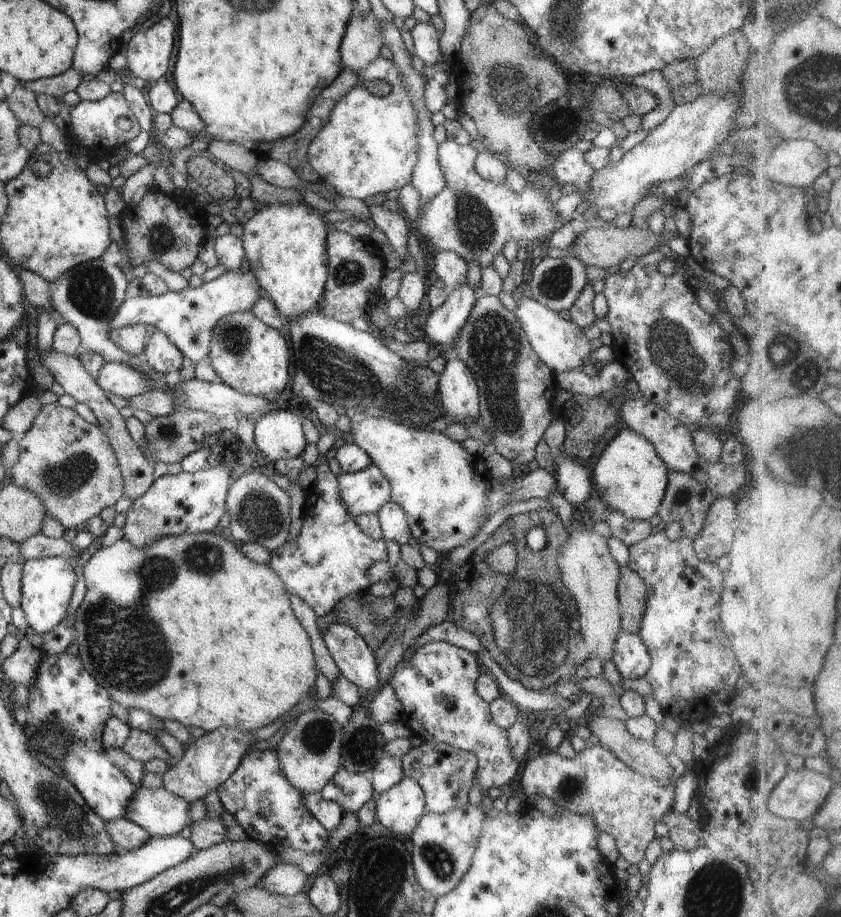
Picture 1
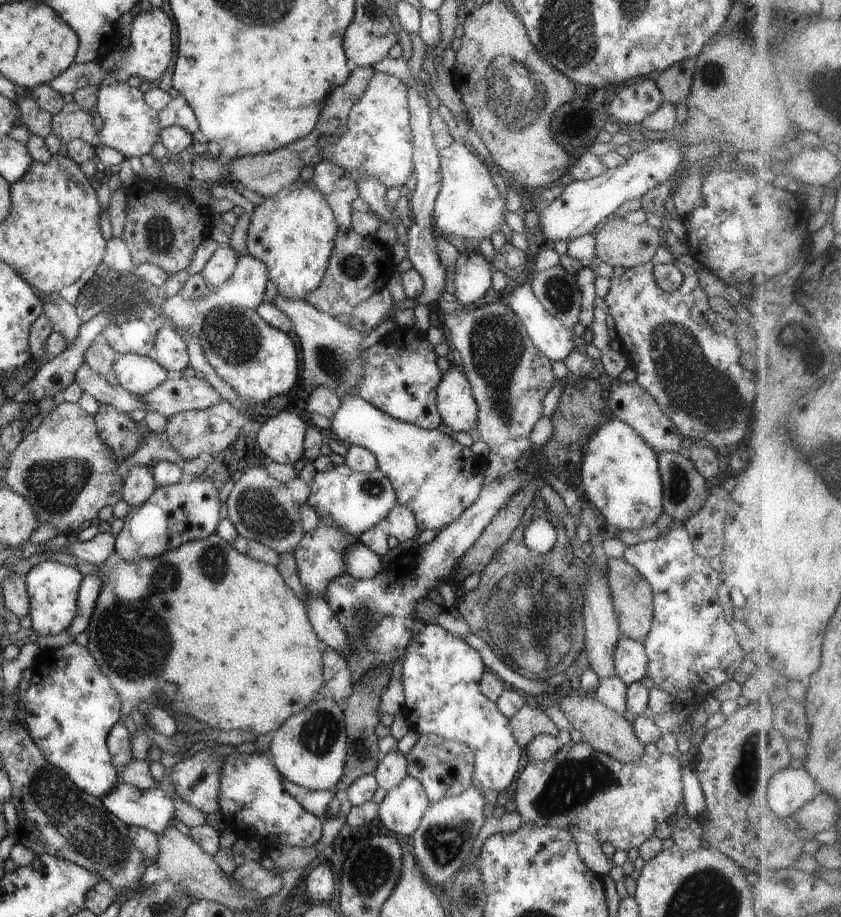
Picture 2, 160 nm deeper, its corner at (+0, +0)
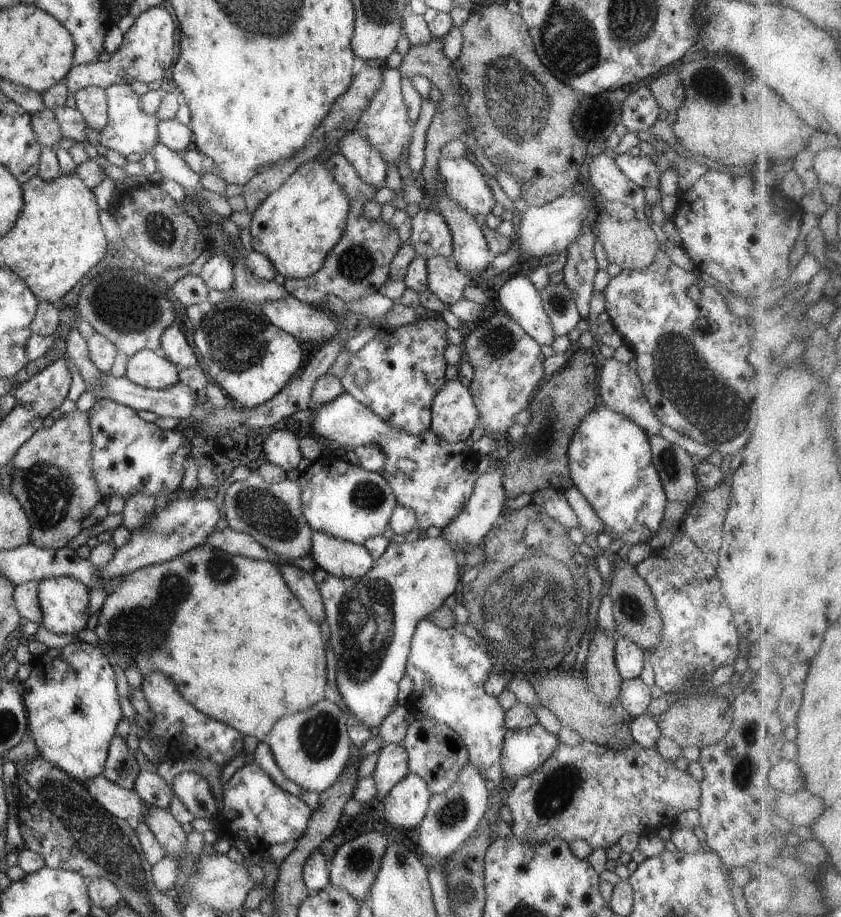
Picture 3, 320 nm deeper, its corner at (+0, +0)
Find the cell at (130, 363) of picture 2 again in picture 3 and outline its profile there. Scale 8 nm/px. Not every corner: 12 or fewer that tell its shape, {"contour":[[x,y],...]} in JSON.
{"contour":[[144,349],[127,361],[125,374],[149,389],[179,383],[176,365]]}

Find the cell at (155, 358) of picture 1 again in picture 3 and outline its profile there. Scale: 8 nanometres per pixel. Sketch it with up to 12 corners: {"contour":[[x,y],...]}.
{"contour":[[178,320],[161,334],[164,356],[176,366],[198,364]]}

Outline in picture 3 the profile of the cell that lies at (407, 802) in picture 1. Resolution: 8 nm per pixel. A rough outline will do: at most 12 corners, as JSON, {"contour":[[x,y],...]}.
{"contour":[[409,772],[385,796],[385,819],[417,828],[432,795]]}

